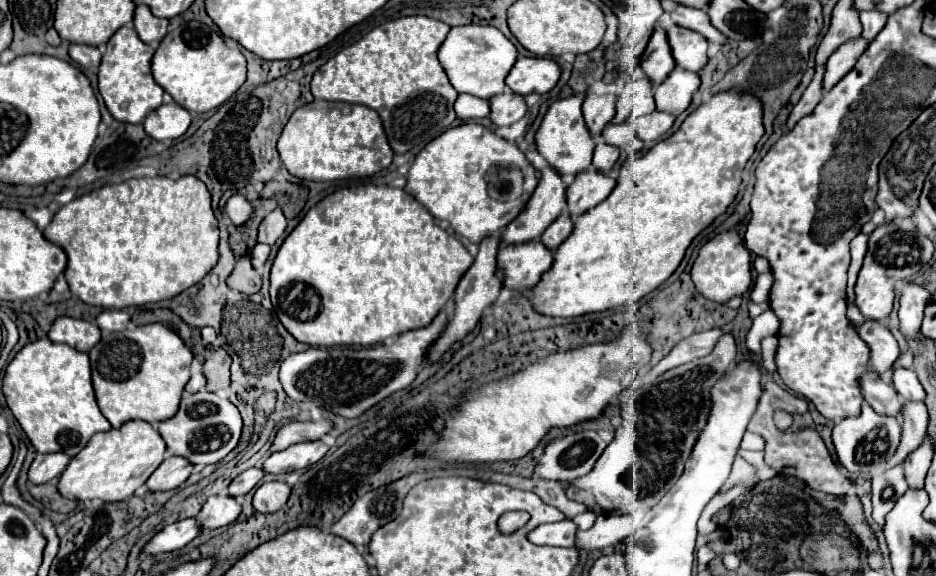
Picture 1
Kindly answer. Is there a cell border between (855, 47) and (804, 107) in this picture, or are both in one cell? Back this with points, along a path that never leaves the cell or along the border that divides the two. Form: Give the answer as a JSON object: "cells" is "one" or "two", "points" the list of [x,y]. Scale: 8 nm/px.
{"cells":"two","points":[[824,65],[825,74],[823,75],[822,80],[822,90],[824,92]]}

